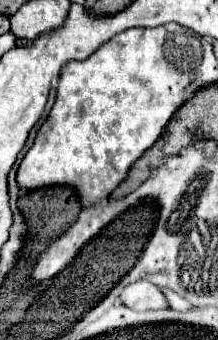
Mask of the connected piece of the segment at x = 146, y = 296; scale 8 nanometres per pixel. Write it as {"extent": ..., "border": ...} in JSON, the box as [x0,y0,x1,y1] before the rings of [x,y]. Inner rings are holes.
{"extent":[122,280,168,310],"border":[[[138,280],[130,286],[126,286],[124,292],[122,292],[122,302],[132,310],[162,310],[162,308],[168,308],[168,300],[162,294],[162,290],[148,280]]]}

